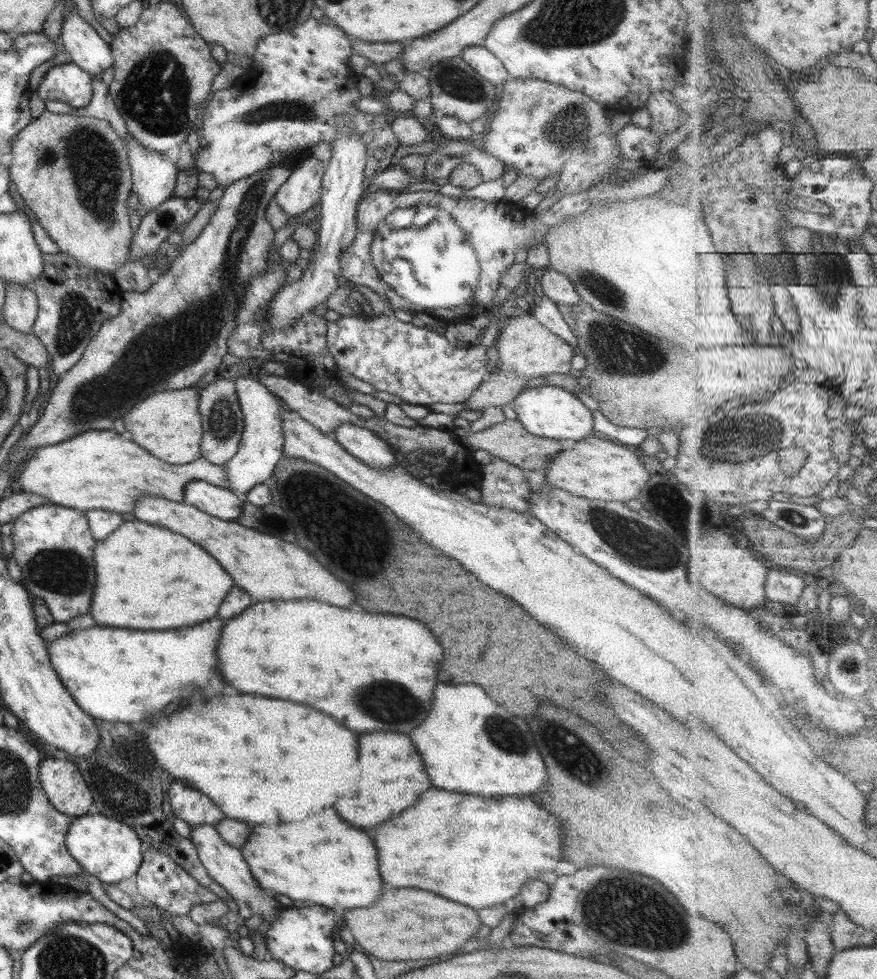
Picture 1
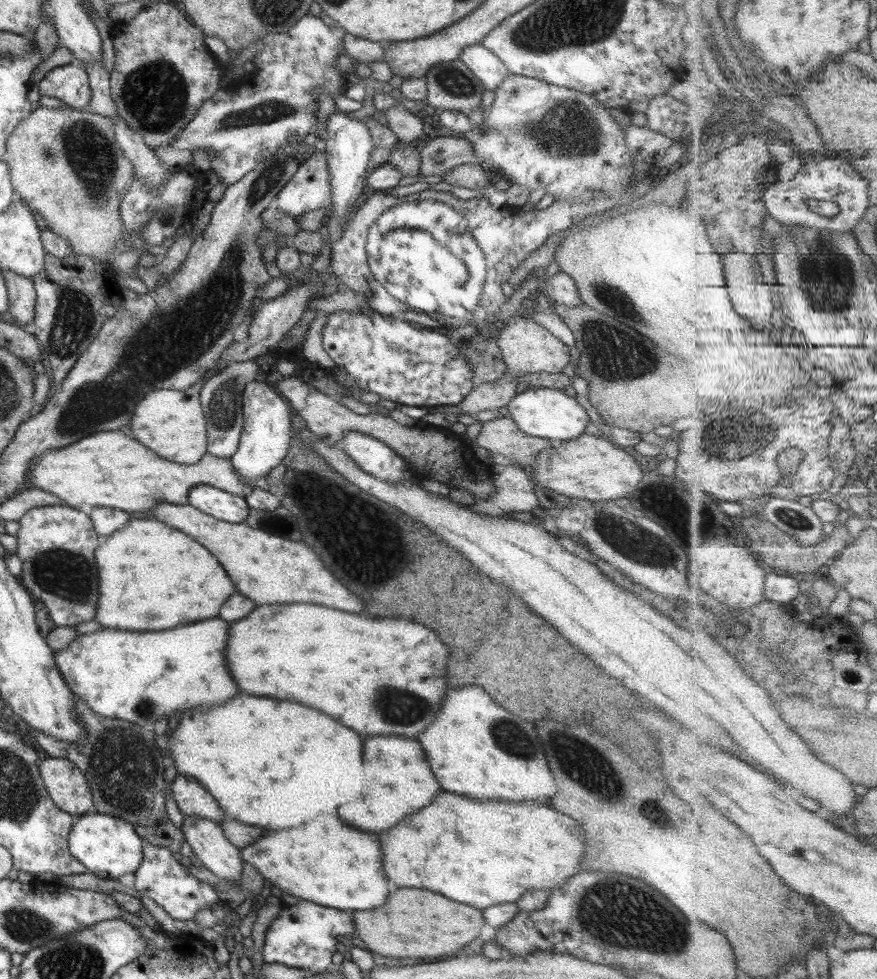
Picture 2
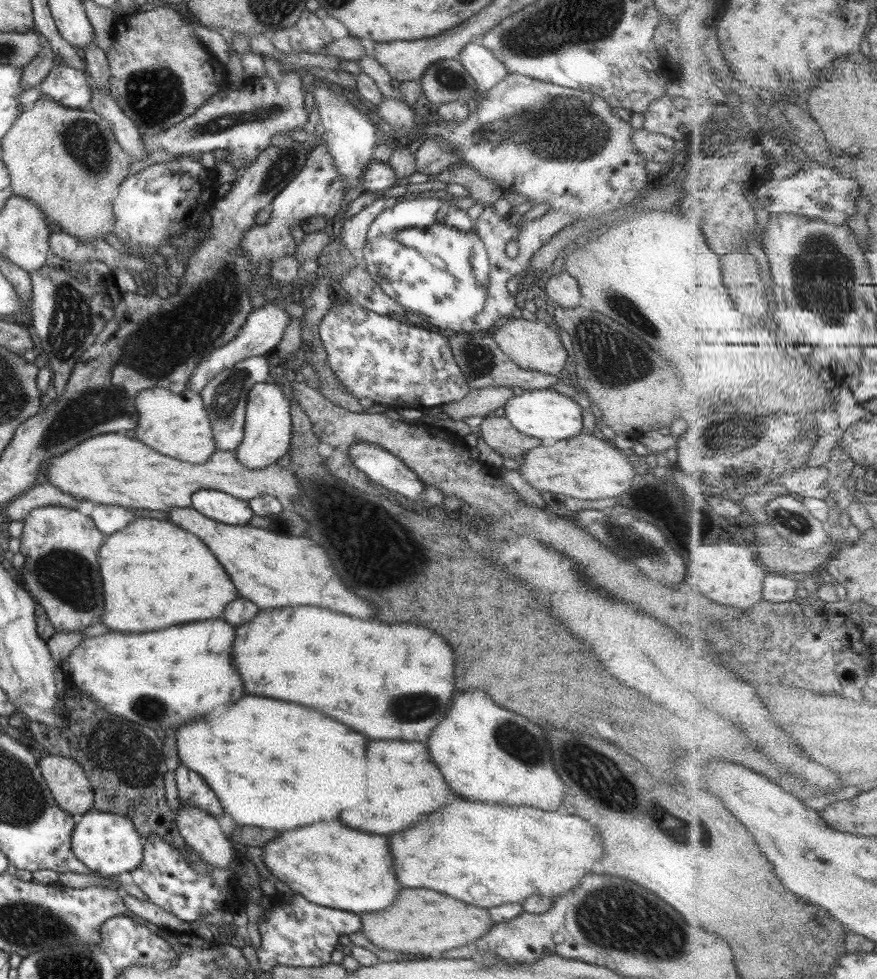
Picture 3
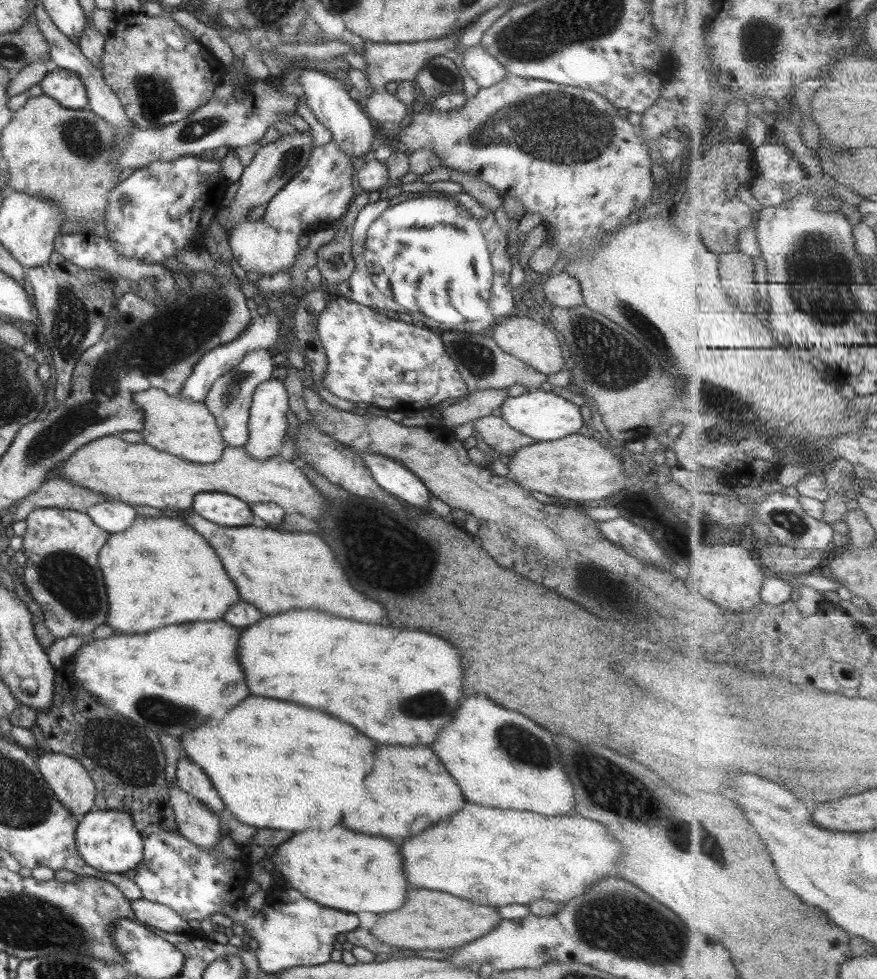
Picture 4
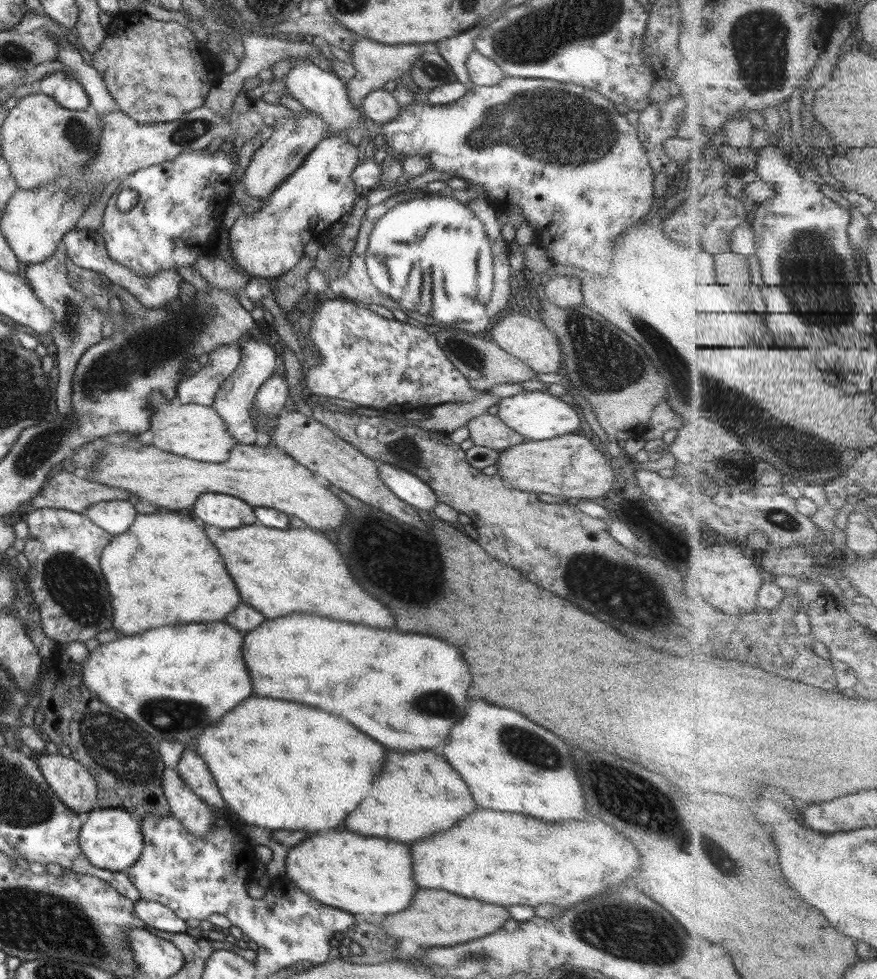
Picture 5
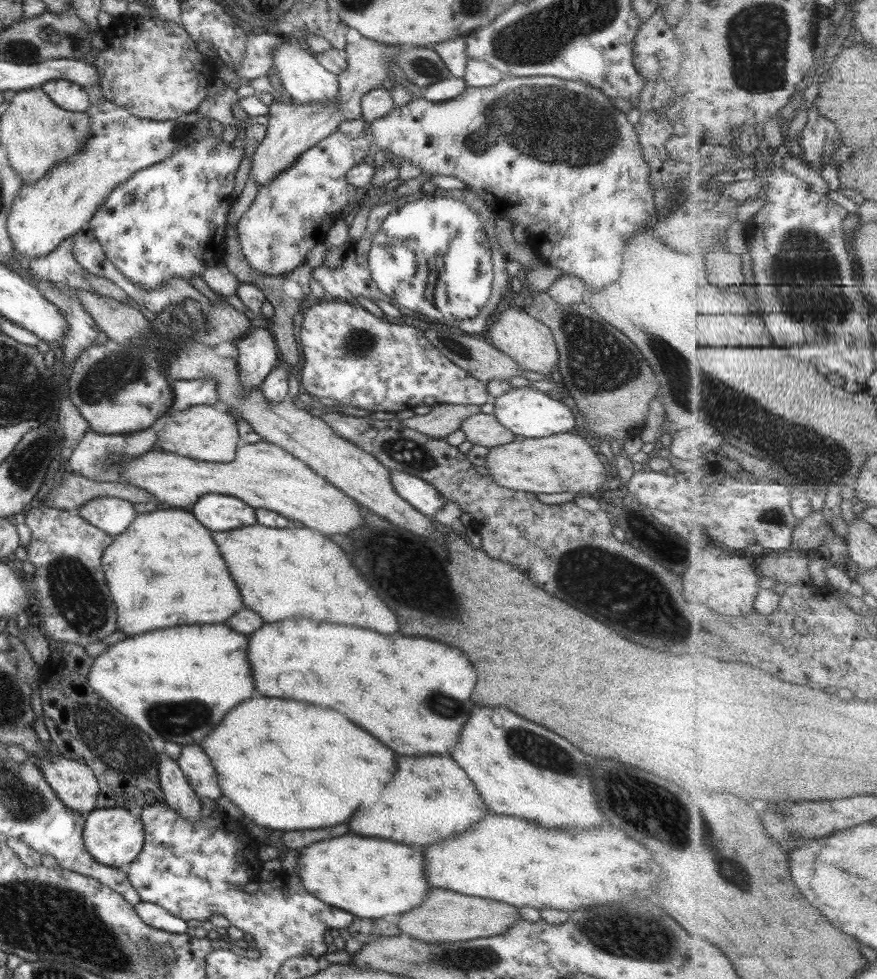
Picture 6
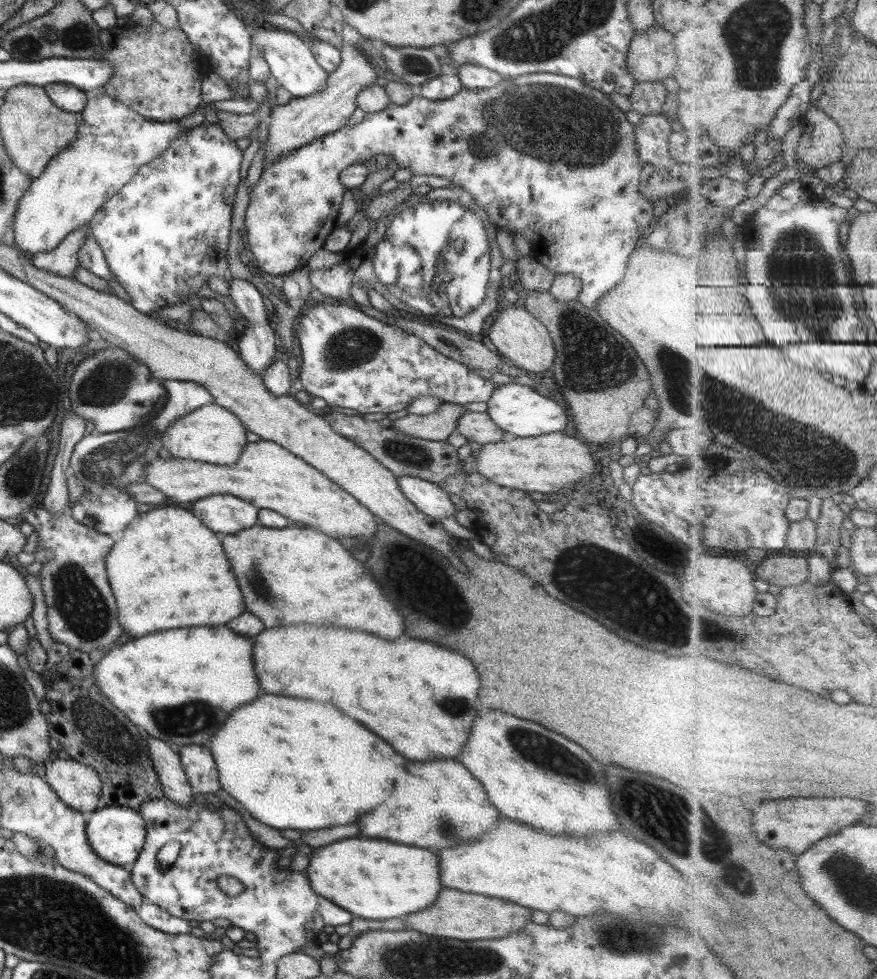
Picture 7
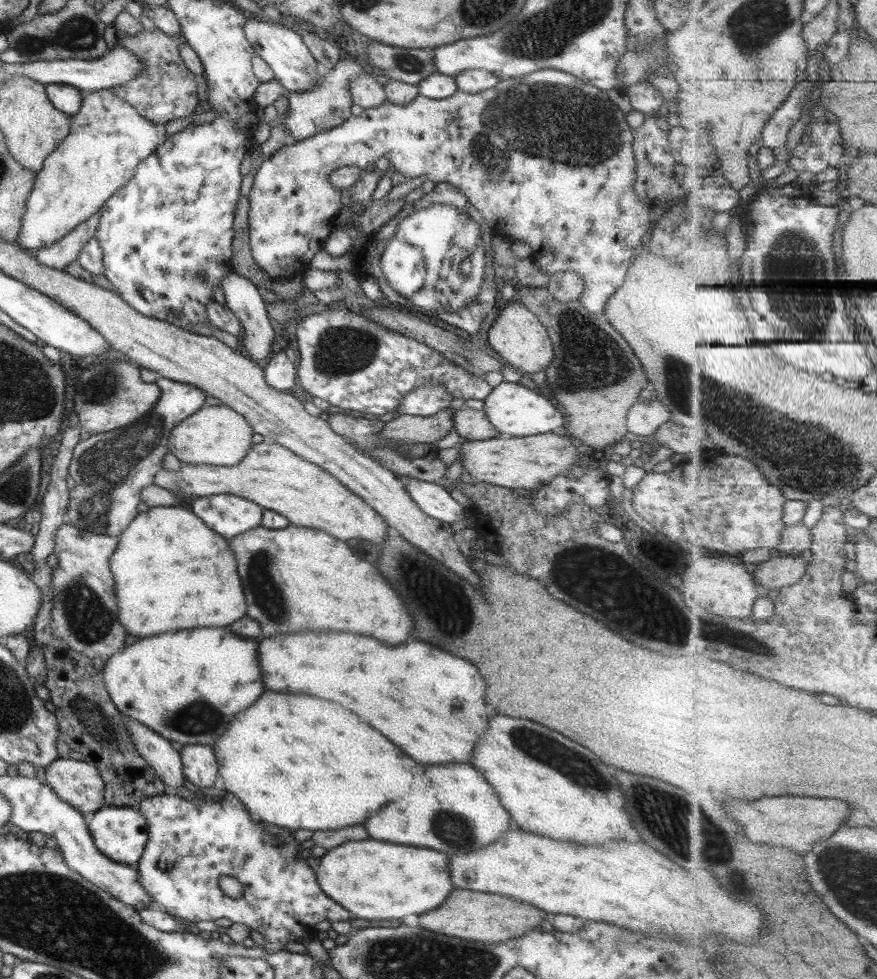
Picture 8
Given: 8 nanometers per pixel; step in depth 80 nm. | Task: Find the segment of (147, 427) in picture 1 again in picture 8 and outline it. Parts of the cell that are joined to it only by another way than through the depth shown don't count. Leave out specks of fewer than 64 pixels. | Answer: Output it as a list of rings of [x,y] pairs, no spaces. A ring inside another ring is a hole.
[[[225,405],[201,407],[171,429],[166,449],[182,464],[231,467],[243,460],[252,445],[252,428],[245,418]]]

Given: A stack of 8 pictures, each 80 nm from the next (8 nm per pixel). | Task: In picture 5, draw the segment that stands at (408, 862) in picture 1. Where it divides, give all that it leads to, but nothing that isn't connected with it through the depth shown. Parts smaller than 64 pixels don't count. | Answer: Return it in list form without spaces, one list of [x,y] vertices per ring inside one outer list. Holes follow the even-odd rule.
[[[478,807],[473,811],[473,814],[469,814],[465,820],[461,819],[461,822],[457,822],[455,828],[449,828],[447,832],[441,832],[437,836],[431,836],[429,840],[417,840],[413,846],[411,846],[411,856],[413,856],[413,878],[417,882],[419,888],[437,888],[437,890],[447,890],[451,894],[457,894],[457,896],[463,896],[463,898],[475,898],[484,903],[491,903],[502,907],[506,906],[530,906],[535,908],[539,904],[553,904],[560,906],[562,909],[567,910],[578,902],[583,902],[588,898],[599,896],[599,894],[605,894],[608,890],[620,886],[623,882],[627,882],[631,878],[633,872],[637,872],[640,864],[640,856],[637,856],[638,850],[633,848],[633,845],[627,840],[621,833],[617,834],[611,826],[603,824],[603,821],[588,819],[585,820],[566,820],[557,822],[545,822],[539,818],[533,818],[531,816],[517,814],[515,812],[497,812],[493,810],[487,810],[486,808]]]

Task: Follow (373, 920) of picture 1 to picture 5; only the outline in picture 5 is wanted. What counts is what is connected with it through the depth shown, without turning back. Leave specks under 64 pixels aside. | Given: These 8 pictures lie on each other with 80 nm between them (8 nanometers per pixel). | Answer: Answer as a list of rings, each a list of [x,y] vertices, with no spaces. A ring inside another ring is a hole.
[[[417,890],[413,904],[395,916],[387,916],[381,928],[395,940],[409,938],[419,946],[440,947],[478,939],[499,930],[510,918],[506,907],[484,903],[480,900],[465,900],[443,890]]]

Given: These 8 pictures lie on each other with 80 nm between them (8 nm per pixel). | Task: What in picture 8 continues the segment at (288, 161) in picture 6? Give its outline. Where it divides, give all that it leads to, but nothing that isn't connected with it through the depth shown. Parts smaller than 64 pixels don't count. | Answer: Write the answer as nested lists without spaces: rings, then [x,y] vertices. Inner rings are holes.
[[[344,47],[341,58],[334,64],[334,68],[324,74],[321,82],[315,88],[299,92],[299,94],[289,91],[289,101],[287,111],[285,111],[287,115],[282,117],[278,113],[273,124],[285,125],[293,143],[305,140],[315,133],[341,124],[346,118],[350,117],[349,107],[352,105],[352,100],[349,94],[349,80],[353,80],[361,74],[365,74],[365,72],[359,64],[353,61],[350,55],[346,54]]]

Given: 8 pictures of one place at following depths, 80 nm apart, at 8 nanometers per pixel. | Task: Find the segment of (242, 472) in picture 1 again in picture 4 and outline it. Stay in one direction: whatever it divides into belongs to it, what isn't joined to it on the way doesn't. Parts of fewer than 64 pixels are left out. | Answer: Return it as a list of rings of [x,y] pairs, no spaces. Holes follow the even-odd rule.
[[[279,373],[273,378],[258,384],[257,388],[254,390],[248,412],[247,428],[249,438],[241,447],[256,459],[262,459],[272,454],[279,454],[281,444],[283,444],[285,440],[285,430],[287,427],[285,413],[287,409],[288,394],[286,393],[286,388],[281,381]]]

